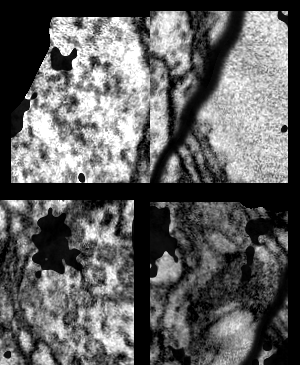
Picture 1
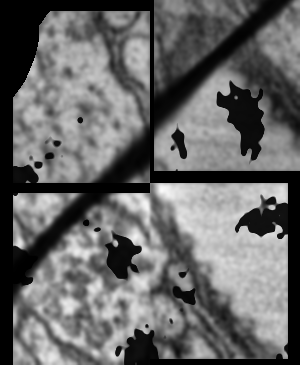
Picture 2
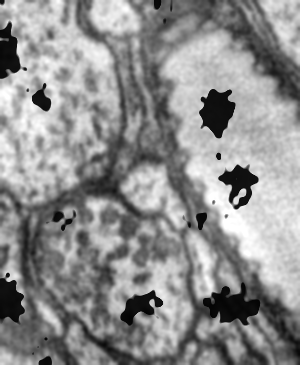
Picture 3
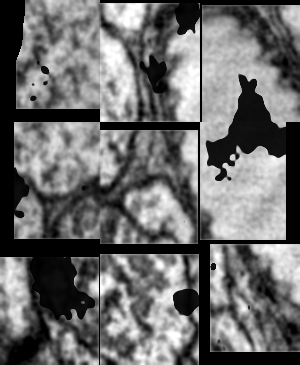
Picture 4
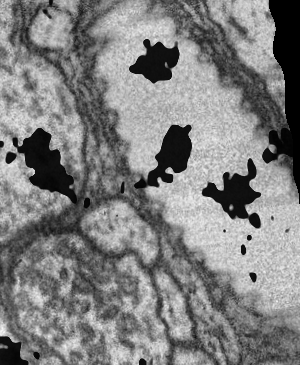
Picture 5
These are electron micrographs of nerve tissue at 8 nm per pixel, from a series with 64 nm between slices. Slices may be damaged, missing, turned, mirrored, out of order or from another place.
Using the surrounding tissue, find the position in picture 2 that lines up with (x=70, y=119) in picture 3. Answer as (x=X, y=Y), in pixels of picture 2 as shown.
(x=92, y=167)

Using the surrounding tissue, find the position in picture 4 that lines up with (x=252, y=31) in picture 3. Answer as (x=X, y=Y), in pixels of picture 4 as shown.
(x=273, y=44)

